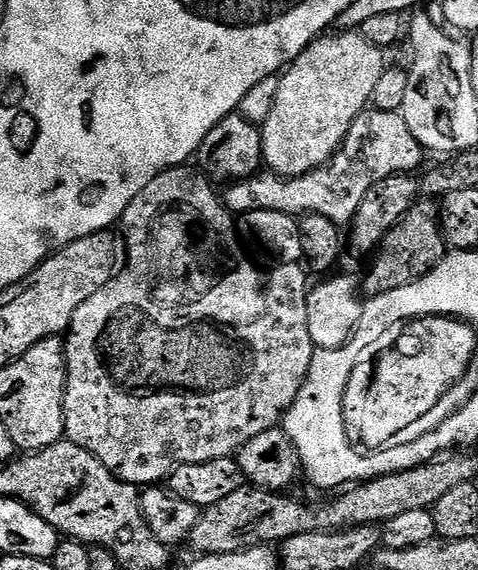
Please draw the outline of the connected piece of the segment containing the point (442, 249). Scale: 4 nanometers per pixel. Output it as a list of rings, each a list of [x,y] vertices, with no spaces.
[[[433,199],[418,200],[377,246],[371,257],[373,262],[365,273],[365,282],[360,282],[360,292],[366,298],[371,298],[375,295],[387,295],[387,291],[395,291],[399,287],[407,287],[407,283],[435,268],[446,252],[445,239],[441,236],[438,202]]]

